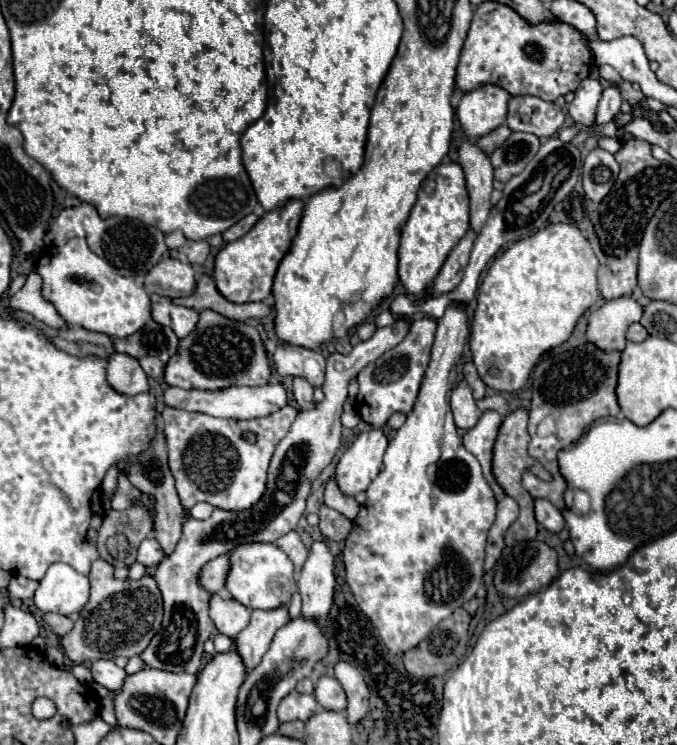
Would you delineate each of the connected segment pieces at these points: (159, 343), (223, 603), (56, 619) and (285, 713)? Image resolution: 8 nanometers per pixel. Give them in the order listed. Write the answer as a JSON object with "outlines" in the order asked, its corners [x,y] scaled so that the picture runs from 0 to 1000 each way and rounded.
{"outlines":[[[[219,430],[207,446],[201,446],[189,454],[171,456],[168,464],[177,475],[189,475],[195,481],[230,478],[239,486],[248,486],[248,481],[260,475],[263,454],[251,440],[236,438],[227,430]]],[[[313,797],[310,803],[310,830],[325,851],[349,856],[360,840],[369,835],[369,819],[349,808],[346,803],[334,803],[325,797]]],[[[68,824],[68,835],[71,835],[71,843],[83,854],[95,854],[106,843],[106,832],[97,827],[89,827],[89,824]]],[[[428,929],[422,937],[417,937],[417,942],[411,948],[411,966],[414,969],[428,969],[428,966],[452,969],[470,953],[473,953],[473,948],[464,934]]]]}

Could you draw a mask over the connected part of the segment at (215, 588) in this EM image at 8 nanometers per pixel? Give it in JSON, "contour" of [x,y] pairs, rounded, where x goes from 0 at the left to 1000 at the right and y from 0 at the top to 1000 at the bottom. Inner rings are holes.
{"contour":[[[322,746],[304,754],[292,770],[292,784],[304,795],[328,795],[337,770],[337,746]]]}

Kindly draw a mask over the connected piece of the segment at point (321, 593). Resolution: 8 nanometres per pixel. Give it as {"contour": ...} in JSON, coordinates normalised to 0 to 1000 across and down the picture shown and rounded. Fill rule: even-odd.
{"contour":[[[464,728],[455,752],[440,776],[440,795],[446,800],[446,824],[452,830],[479,832],[493,803],[493,744],[482,728]]]}

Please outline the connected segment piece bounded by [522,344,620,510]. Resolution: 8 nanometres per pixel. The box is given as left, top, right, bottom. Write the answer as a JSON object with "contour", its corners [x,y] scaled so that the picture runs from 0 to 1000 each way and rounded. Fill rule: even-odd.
{"contour":[[[860,462],[854,467],[827,472],[812,481],[801,481],[798,489],[789,494],[786,510],[786,545],[783,545],[783,599],[780,609],[792,615],[812,636],[812,647],[801,647],[795,642],[774,642],[774,655],[786,663],[786,668],[806,668],[821,682],[833,682],[833,658],[836,647],[824,634],[821,609],[851,593],[863,577],[883,561],[910,561],[916,556],[910,540],[910,497],[913,497],[916,475],[880,470],[874,462]]]}

